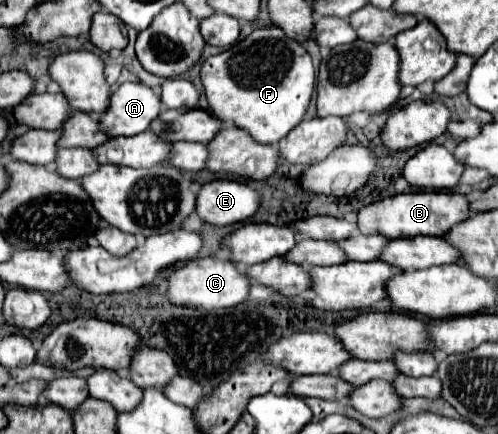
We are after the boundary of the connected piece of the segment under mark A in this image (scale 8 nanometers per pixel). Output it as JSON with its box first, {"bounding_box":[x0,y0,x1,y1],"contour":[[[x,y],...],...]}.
{"bounding_box":[101,83,165,137],"contour":[[[123,83],[111,95],[111,105],[101,119],[101,129],[109,137],[137,135],[137,133],[143,133],[145,129],[149,129],[149,125],[155,121],[155,117],[161,115],[163,109],[165,109],[165,105],[161,105],[159,91],[155,91],[143,83]]]}

